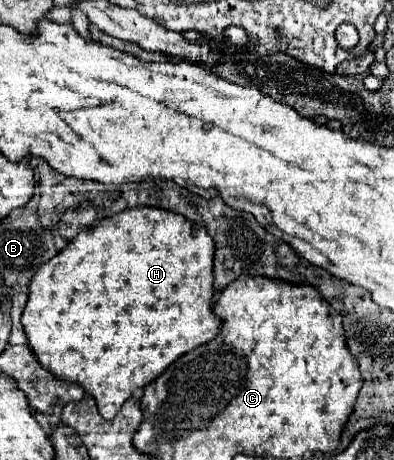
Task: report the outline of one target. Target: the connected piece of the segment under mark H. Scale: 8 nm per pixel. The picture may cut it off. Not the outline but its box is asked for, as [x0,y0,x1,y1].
[22,207,220,421]

